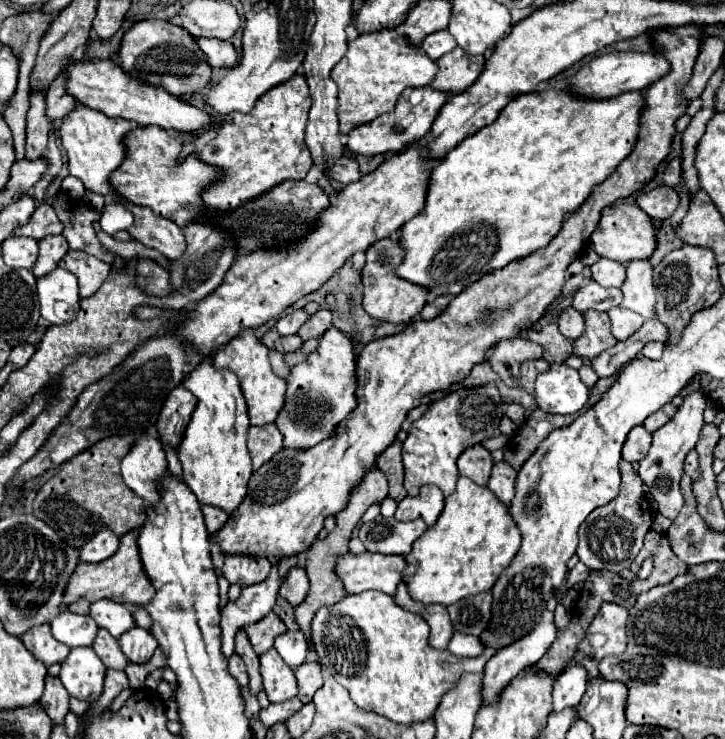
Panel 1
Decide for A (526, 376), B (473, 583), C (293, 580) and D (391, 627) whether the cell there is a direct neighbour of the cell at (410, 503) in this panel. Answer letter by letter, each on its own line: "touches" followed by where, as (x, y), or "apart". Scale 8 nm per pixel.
A: apart
B: touches (439, 514)
C: apart
D: apart

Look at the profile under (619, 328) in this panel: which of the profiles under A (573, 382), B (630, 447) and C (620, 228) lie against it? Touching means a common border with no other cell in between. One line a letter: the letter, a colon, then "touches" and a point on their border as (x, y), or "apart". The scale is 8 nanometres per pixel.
A: apart
B: apart
C: apart

